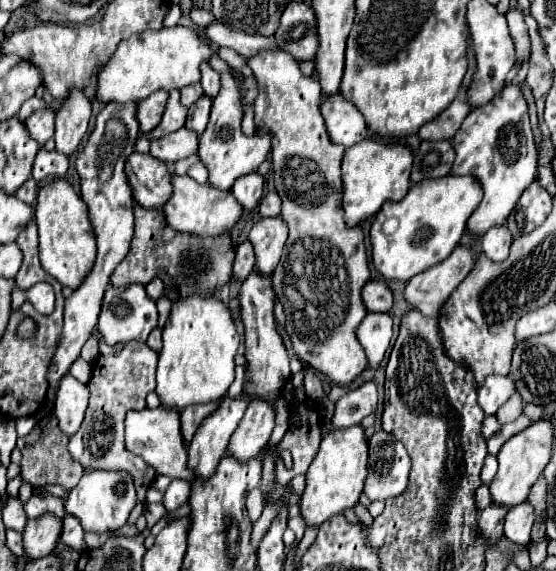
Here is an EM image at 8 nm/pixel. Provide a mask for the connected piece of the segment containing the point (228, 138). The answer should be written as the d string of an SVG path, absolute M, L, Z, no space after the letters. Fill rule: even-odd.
M222 74L222 86L218 96L212 100L210 122L204 134L200 136L200 146L198 146L198 156L210 172L210 184L220 190L230 190L238 176L258 170L258 166L266 160L268 152L270 152L270 136L266 134L262 136L258 132L254 132L252 136L242 134L240 94L234 90L232 74Z

